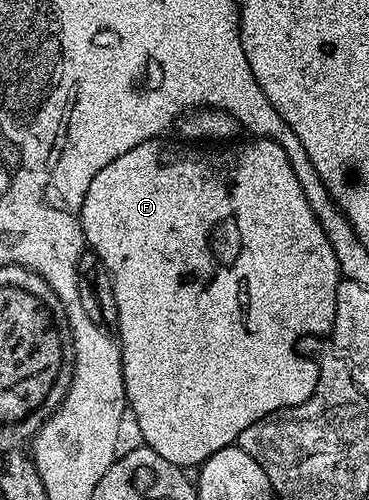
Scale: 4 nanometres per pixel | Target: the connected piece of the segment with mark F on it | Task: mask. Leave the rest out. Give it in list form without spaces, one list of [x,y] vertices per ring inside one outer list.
[[[266,137],[246,140],[250,141],[239,140],[234,143],[239,145],[214,147],[211,153],[201,153],[198,147],[185,149],[182,145],[165,145],[162,139],[144,139],[132,147],[132,151],[119,153],[108,167],[104,167],[104,171],[99,171],[84,195],[82,236],[85,244],[104,263],[116,295],[116,340],[122,351],[126,404],[140,422],[146,446],[156,451],[156,455],[164,455],[164,459],[173,465],[201,466],[203,461],[216,455],[216,451],[235,444],[238,436],[252,427],[252,423],[277,409],[296,407],[309,399],[316,391],[318,361],[297,357],[294,344],[301,337],[322,337],[325,333],[327,336],[334,327],[336,291],[340,280],[336,251],[332,251],[324,227],[320,227],[312,207],[308,207],[304,187],[300,187],[300,179],[296,179],[296,171],[292,171],[284,147]]]

